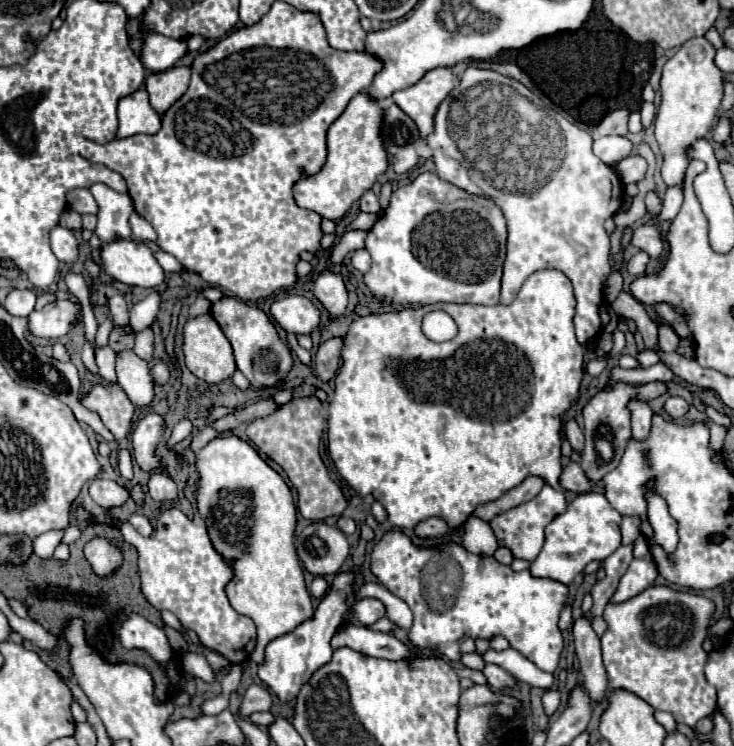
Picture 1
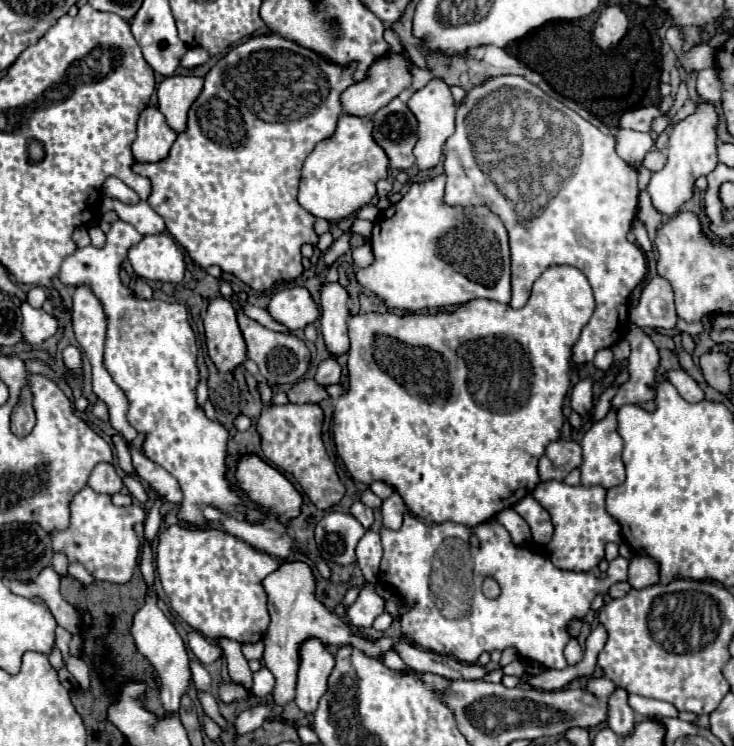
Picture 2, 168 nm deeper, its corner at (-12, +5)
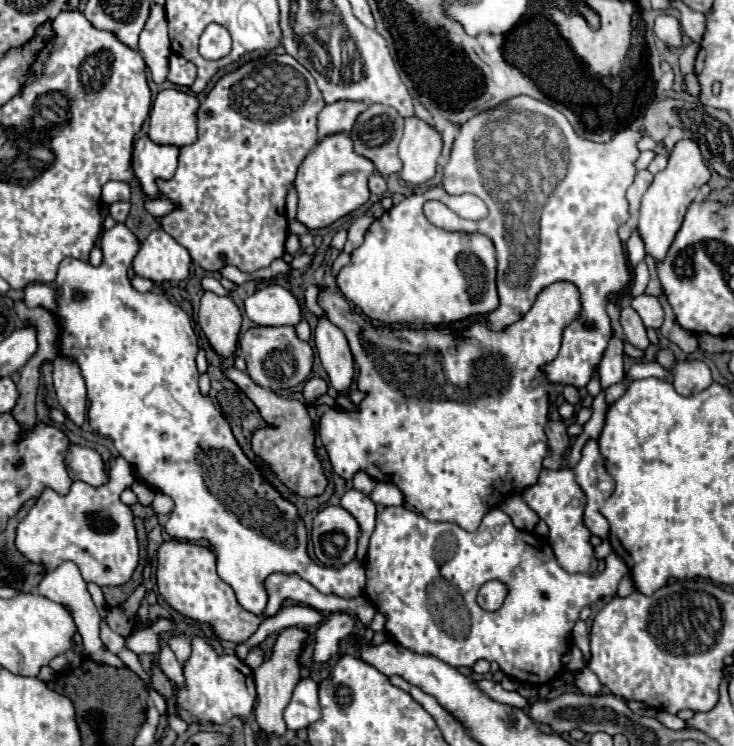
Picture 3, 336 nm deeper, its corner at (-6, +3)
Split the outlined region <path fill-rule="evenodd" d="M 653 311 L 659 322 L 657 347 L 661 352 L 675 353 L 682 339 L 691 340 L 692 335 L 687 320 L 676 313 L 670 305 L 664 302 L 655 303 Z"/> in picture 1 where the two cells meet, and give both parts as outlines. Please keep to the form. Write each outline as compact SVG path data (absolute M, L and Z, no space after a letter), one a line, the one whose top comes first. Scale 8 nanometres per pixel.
M664 302L655 303L653 304L653 311L656 313L656 317L658 317L657 322L659 322L659 324L665 324L672 327L681 340L691 340L692 335L687 320L683 319L683 316L680 316L679 313L676 313L670 305Z
M665 324L658 325L658 341L657 347L661 352L675 353L678 350L678 344L681 339L678 334L674 332L672 327Z

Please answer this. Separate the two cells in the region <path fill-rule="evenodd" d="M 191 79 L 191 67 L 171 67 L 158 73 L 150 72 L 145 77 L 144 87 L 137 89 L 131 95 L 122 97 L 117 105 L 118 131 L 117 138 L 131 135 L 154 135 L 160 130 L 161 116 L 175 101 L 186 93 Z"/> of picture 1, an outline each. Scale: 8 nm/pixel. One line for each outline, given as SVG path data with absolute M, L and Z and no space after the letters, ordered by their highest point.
M174 66L166 71L150 72L144 82L150 105L162 116L175 101L186 93L190 79L191 67Z
M143 87L122 97L117 105L117 138L131 135L154 135L160 130L161 116L150 105L148 91Z

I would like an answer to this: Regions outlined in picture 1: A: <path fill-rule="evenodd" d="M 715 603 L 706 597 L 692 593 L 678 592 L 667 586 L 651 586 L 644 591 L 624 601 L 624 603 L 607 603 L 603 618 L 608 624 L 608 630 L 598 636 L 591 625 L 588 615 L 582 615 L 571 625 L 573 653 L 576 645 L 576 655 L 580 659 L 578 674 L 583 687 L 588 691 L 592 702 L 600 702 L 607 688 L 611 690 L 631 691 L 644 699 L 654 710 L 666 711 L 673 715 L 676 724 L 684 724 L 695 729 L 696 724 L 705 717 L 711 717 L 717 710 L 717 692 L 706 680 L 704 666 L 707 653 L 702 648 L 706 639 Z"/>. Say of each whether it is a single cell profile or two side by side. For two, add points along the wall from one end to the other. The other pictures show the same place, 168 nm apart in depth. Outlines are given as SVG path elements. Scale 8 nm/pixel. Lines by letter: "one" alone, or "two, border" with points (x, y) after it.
A: two, border (600, 636), (602, 664), (606, 672), (608, 687)

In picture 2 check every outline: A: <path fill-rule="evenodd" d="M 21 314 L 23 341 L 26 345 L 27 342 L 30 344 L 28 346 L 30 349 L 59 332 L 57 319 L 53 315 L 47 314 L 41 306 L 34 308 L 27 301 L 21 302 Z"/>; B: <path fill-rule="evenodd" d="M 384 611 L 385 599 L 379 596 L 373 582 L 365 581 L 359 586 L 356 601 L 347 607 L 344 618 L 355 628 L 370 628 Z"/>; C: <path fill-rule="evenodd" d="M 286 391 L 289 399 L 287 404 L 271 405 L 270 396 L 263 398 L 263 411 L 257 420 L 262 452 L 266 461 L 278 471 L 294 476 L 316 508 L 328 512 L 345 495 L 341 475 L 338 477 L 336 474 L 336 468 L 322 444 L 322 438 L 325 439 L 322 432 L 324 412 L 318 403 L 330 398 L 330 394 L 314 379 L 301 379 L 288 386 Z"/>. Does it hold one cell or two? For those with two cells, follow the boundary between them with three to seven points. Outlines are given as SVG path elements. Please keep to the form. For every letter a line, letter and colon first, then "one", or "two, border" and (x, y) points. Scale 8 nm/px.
A: one
B: one
C: two, border (289, 403), (303, 403), (317, 403)

